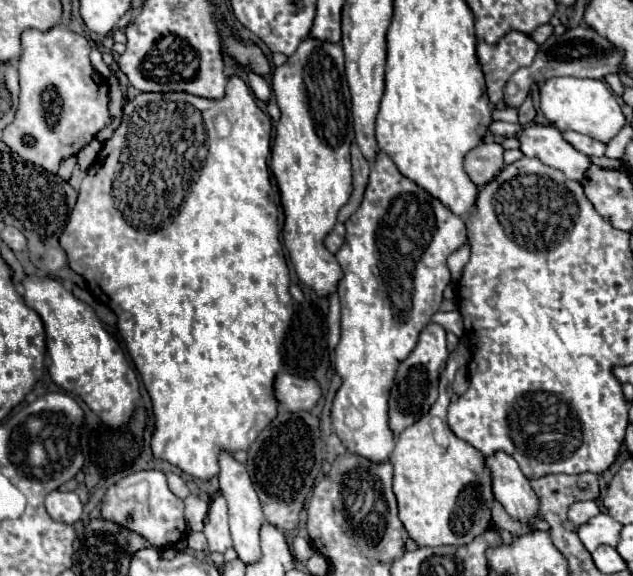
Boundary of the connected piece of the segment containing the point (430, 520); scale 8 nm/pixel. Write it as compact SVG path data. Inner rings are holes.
M461 345L455 353L449 355L447 369L441 375L439 397L435 405L425 417L415 421L415 425L403 429L403 433L397 437L397 445L391 455L391 465L395 469L393 491L399 503L399 519L403 521L409 537L421 547L465 545L491 525L491 505L495 497L491 491L491 471L485 465L485 455L479 453L479 449L475 449L467 441L455 437L451 429L447 431L449 435L447 442L443 431L445 425L443 421L447 419L447 407L453 395L451 383L455 371L467 359L465 351L467 349L463 349ZM433 415L441 417L443 421ZM429 417L433 431L429 427Z

